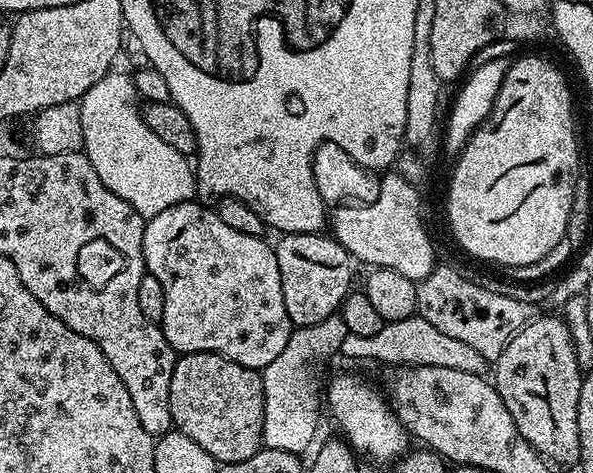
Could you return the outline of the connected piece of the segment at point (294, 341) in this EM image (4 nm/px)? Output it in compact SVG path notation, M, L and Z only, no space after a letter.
M339 315L322 319L322 323L301 325L293 328L282 355L274 363L262 370L264 378L264 422L262 435L263 448L290 451L304 455L308 448L313 448L312 440L316 437L316 428L320 425L322 413L322 381L316 378L316 364L327 357L336 357L342 347L342 339L349 335L346 323Z

